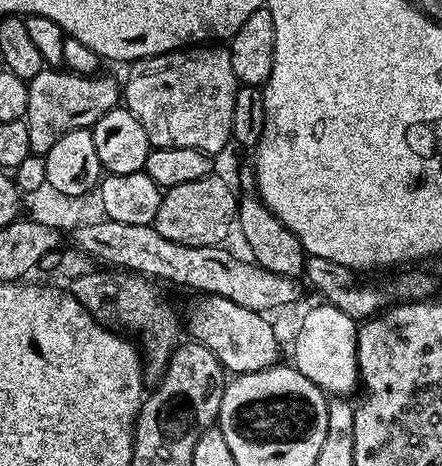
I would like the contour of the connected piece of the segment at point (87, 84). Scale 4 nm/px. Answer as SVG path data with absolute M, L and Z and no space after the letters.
M43 67L27 84L28 99L33 103L32 149L44 155L68 131L90 129L108 111L119 108L120 85L110 77L67 71L62 67Z

